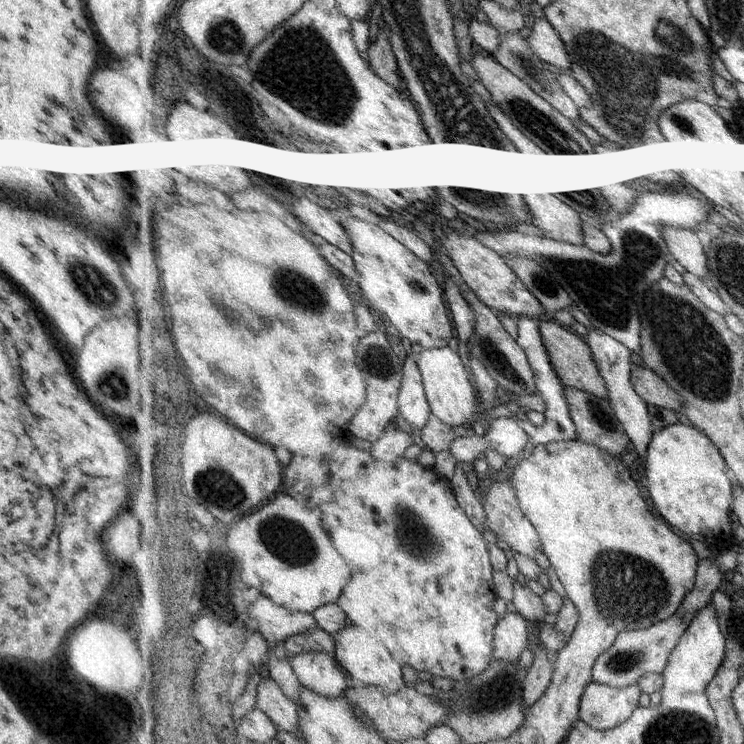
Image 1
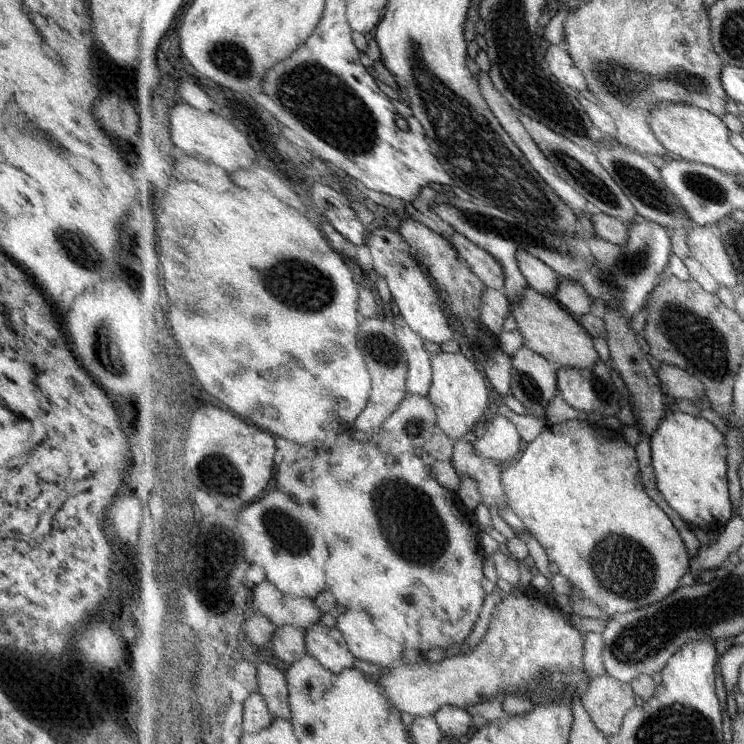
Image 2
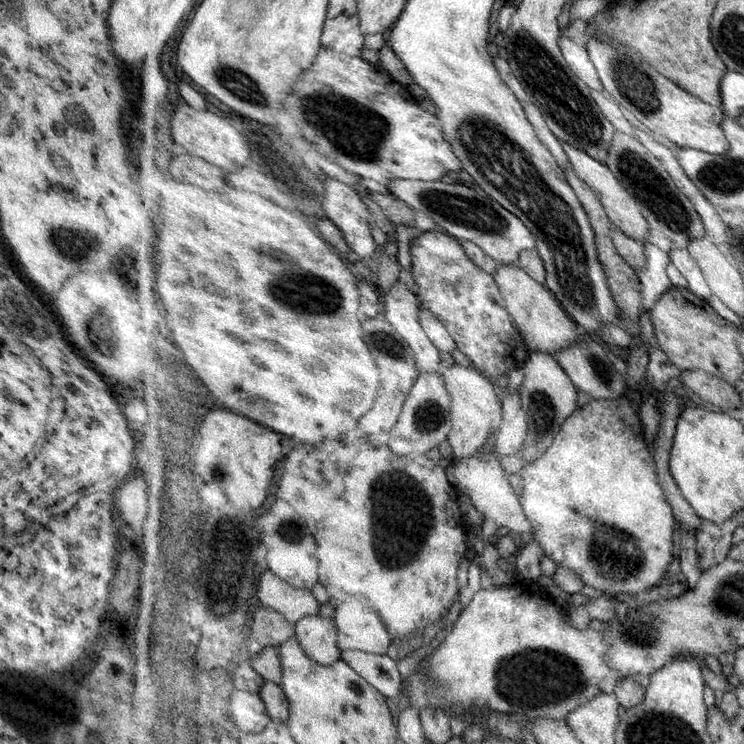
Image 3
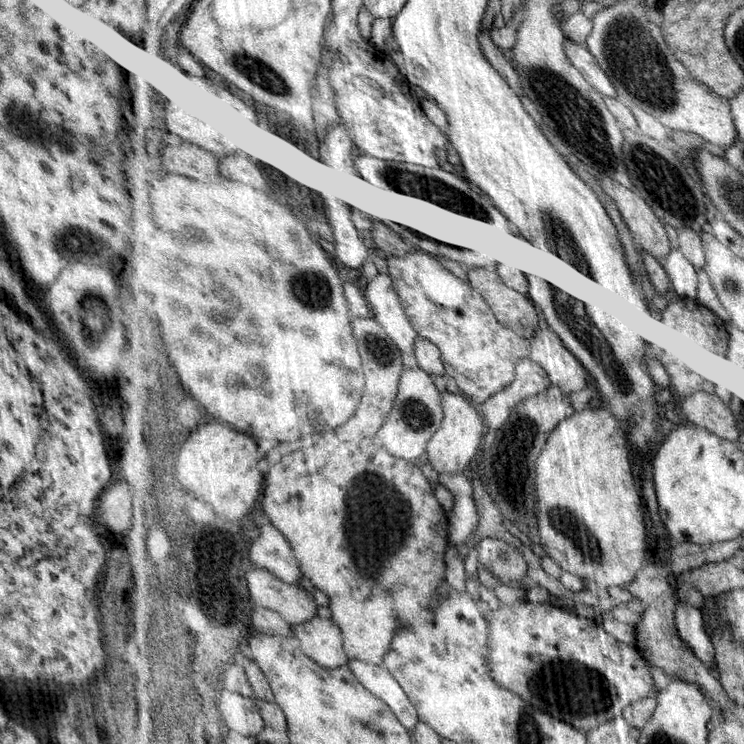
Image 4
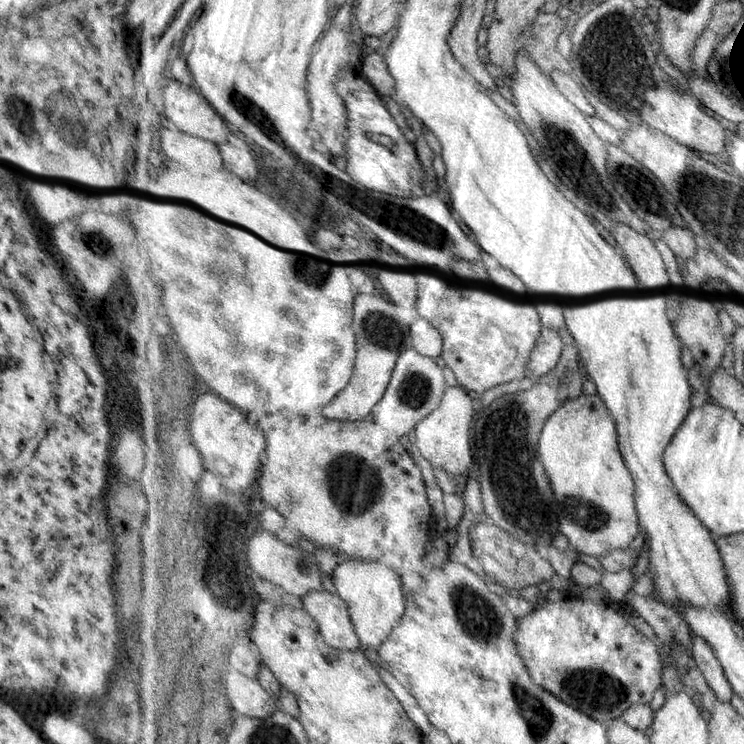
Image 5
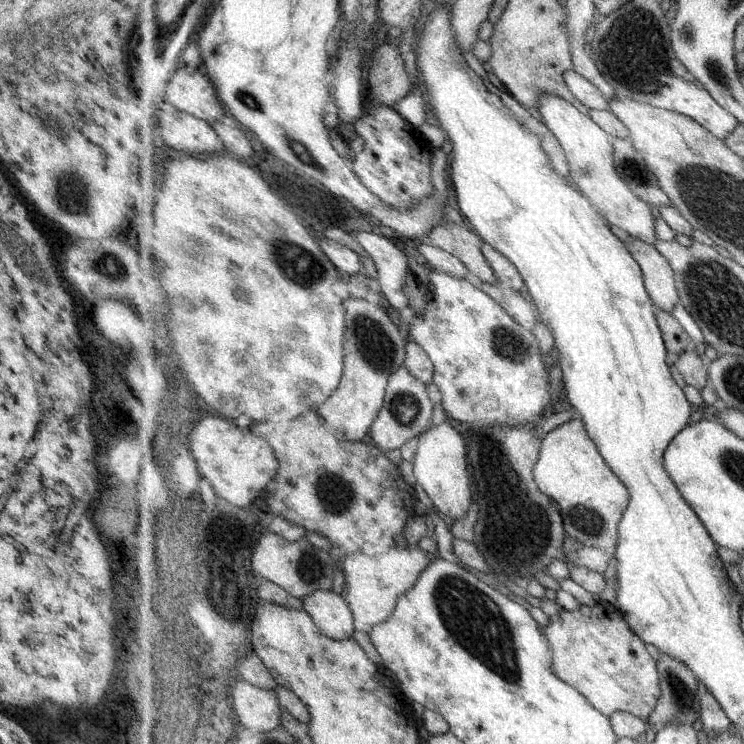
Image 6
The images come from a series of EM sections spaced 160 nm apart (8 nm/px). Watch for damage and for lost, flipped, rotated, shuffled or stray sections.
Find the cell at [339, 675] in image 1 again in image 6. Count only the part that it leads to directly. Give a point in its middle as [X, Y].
[332, 612]

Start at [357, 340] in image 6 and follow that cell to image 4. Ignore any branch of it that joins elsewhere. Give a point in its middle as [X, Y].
[384, 361]

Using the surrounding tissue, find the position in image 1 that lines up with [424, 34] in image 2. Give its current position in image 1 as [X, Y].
[424, 14]

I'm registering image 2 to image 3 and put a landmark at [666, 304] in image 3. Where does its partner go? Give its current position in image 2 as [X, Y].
[668, 305]

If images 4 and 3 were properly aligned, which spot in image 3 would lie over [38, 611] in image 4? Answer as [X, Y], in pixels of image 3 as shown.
[39, 609]

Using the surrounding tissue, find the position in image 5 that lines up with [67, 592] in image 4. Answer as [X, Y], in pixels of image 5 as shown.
[79, 574]

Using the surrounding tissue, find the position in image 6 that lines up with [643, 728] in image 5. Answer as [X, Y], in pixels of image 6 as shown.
[642, 731]

